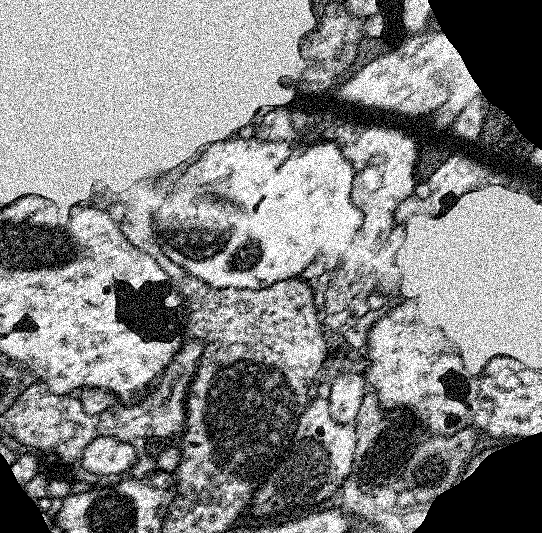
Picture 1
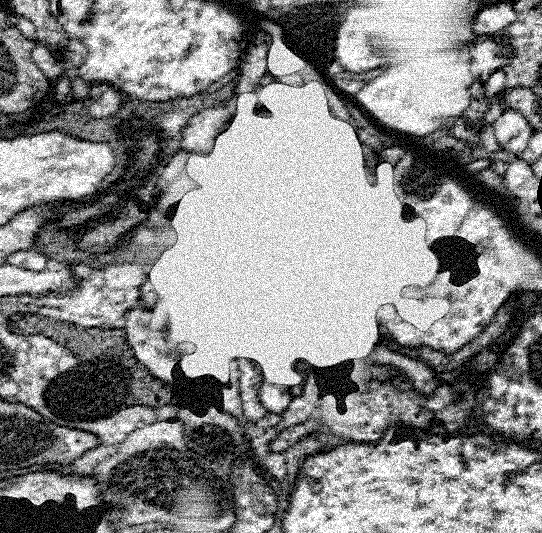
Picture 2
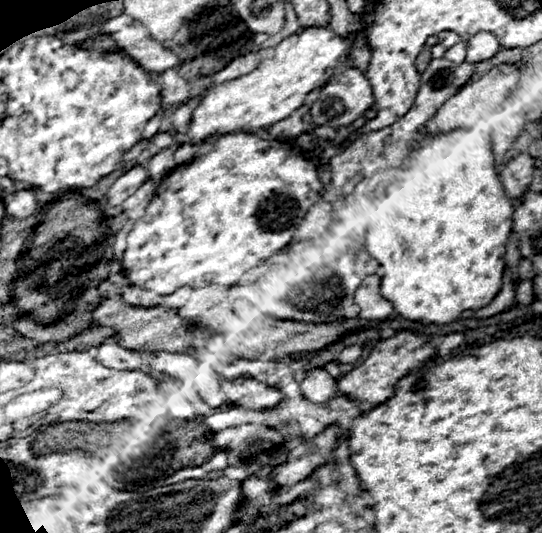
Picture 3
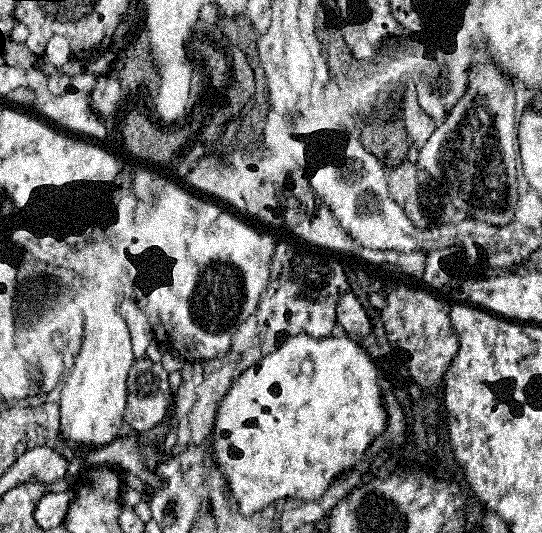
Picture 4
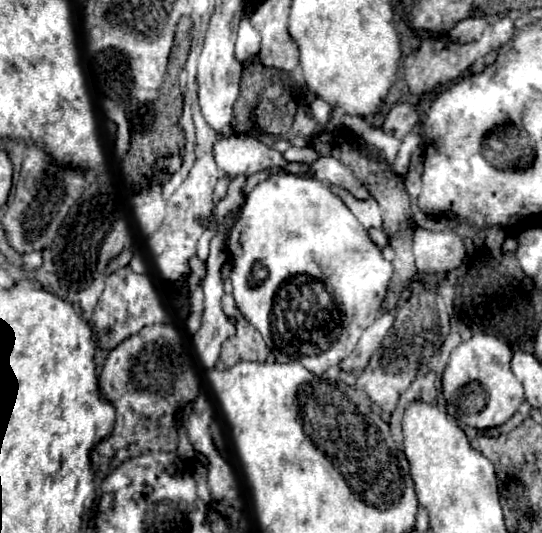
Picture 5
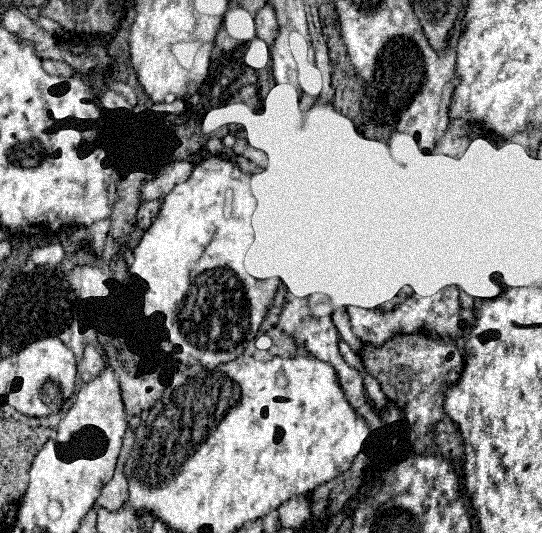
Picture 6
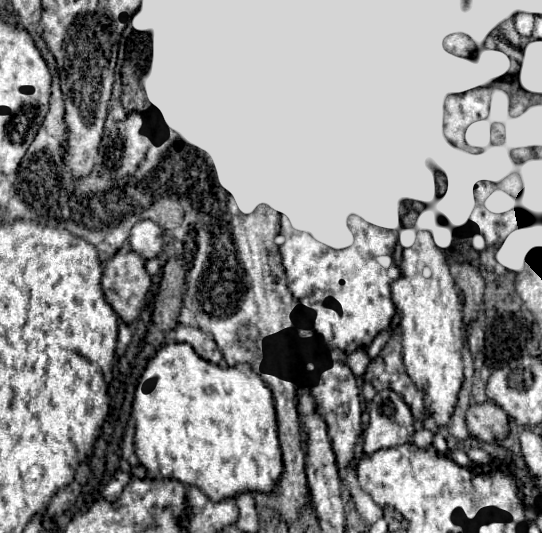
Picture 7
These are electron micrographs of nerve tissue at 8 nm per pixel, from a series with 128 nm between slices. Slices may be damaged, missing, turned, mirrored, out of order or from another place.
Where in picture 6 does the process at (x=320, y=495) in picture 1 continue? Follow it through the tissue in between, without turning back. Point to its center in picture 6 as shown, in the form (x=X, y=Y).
(x=433, y=308)

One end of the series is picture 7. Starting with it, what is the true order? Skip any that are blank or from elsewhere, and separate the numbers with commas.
7, 3, 4, 2, 6, 5, 1

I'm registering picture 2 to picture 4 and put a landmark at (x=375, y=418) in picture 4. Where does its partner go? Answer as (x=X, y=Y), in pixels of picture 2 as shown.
(x=447, y=352)

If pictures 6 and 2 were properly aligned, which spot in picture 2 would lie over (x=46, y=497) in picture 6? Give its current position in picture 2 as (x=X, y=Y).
(x=483, y=48)

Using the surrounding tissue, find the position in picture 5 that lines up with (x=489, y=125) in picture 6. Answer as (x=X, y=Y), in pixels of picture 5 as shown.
(x=75, y=118)

